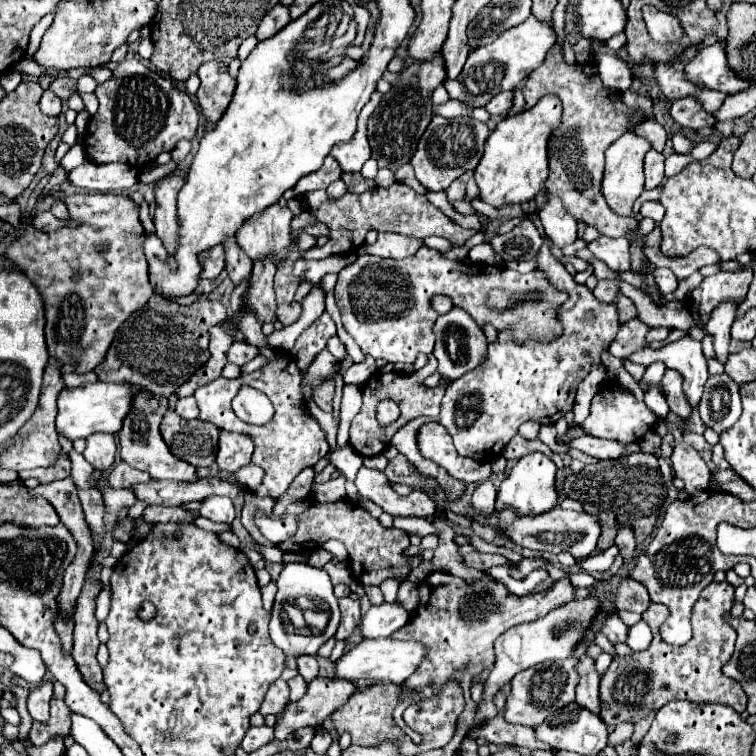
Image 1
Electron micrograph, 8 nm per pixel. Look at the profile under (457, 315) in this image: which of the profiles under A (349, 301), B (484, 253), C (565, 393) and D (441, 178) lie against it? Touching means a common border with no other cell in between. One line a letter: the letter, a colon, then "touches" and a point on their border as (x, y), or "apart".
A: touches (469, 315)
B: apart
C: touches (471, 368)
D: apart

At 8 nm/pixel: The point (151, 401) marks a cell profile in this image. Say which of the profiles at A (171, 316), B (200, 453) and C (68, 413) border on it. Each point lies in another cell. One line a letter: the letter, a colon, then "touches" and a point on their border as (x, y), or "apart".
A: touches (150, 390)
B: touches (169, 446)
C: touches (129, 408)

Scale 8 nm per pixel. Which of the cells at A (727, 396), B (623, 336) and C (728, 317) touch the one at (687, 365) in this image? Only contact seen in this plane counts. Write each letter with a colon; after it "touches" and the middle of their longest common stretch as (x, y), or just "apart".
A: touches (702, 390)
B: touches (660, 347)
C: touches (694, 338)

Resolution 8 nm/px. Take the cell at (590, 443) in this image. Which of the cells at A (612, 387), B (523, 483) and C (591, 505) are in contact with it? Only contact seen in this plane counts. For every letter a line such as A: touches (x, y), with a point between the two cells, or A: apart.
A: touches (608, 438)
B: apart
C: touches (609, 458)

